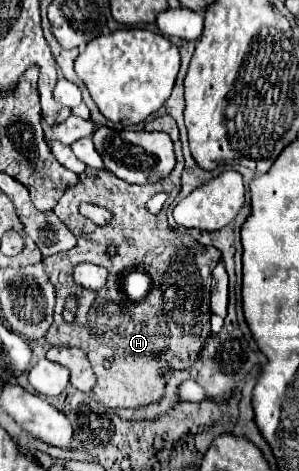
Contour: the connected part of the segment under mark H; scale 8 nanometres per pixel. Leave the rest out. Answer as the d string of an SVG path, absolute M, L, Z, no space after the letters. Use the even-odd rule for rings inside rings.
M169 115L165 117L165 133L173 139L177 155L177 165L169 177L149 185L131 185L117 179L105 169L87 167L79 175L79 183L69 187L53 209L61 221L67 221L67 229L75 233L77 245L65 253L57 253L45 259L45 273L49 275L57 291L55 319L45 333L45 341L49 345L81 347L87 353L97 375L97 385L93 387L93 393L105 407L111 409L135 409L137 405L157 401L163 395L165 387L161 379L161 367L189 369L211 335L211 271L221 259L221 251L217 247L205 247L189 235L171 229L165 217L165 207L159 215L151 215L147 211L147 201L155 193L167 193L169 197L175 197L181 189L179 179L183 171L183 155L179 129L175 119ZM81 203L107 207L113 213L111 223L107 223L107 227L83 225L85 217L79 213ZM83 235L89 235L89 239L83 239ZM109 243L119 247L119 253L115 257L105 257L105 249ZM79 261L107 267L107 285L99 291L93 291L73 283L73 267ZM129 269L145 269L145 273L151 277L149 293L137 303L121 295L123 275L129 273ZM71 297L77 301L75 321L65 323L63 307ZM105 361L111 363L109 369L105 367Z

